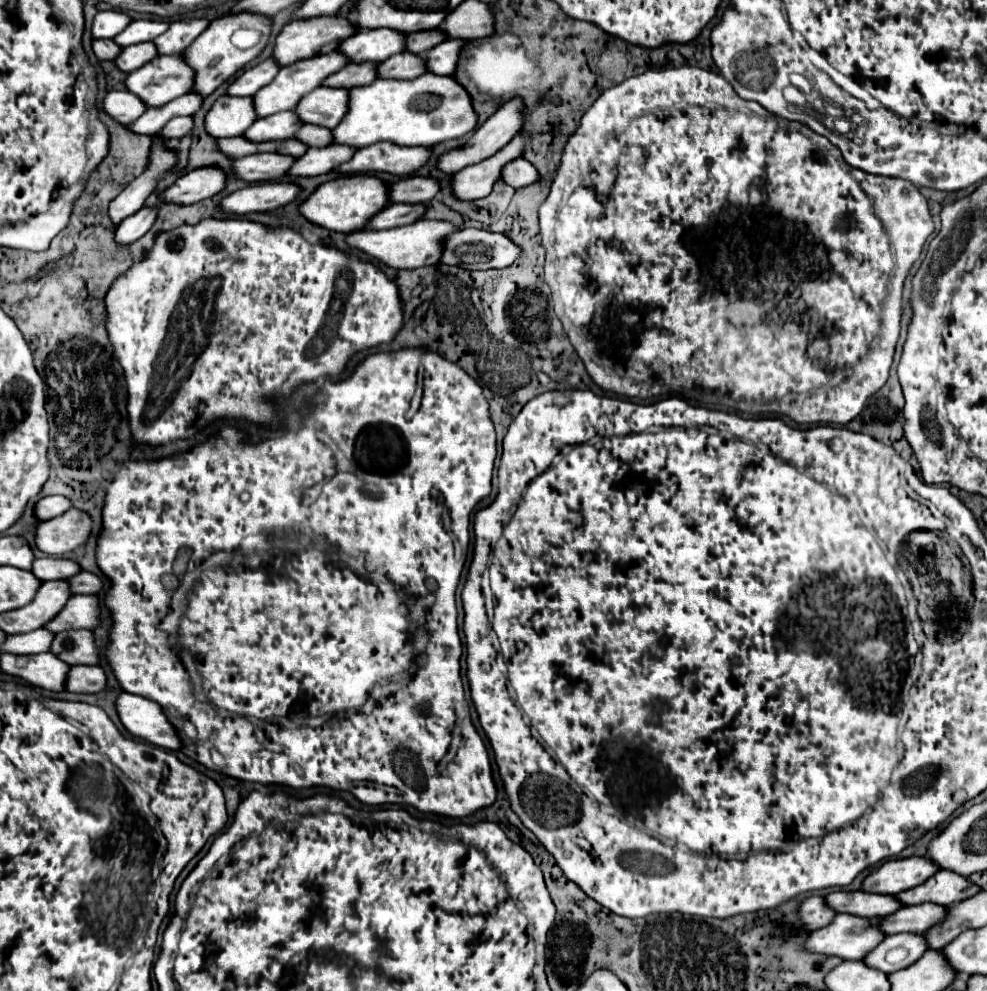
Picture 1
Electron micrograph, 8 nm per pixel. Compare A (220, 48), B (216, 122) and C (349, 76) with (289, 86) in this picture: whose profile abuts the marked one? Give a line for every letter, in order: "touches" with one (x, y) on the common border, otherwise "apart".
A: apart
B: touches (254, 107)
C: touches (335, 72)

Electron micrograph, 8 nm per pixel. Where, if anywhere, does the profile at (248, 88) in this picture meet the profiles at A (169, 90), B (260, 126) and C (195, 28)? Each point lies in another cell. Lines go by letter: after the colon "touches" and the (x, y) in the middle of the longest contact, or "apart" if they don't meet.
A: apart
B: apart
C: apart

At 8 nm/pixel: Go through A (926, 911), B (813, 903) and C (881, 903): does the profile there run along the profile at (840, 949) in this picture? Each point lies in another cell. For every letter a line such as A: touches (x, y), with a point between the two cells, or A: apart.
A: touches (880, 928)
B: touches (825, 925)
C: touches (858, 915)

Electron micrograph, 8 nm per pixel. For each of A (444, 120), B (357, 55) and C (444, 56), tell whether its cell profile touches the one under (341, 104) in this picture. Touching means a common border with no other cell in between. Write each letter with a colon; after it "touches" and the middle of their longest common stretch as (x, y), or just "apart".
A: touches (346, 112)
B: apart
C: apart

